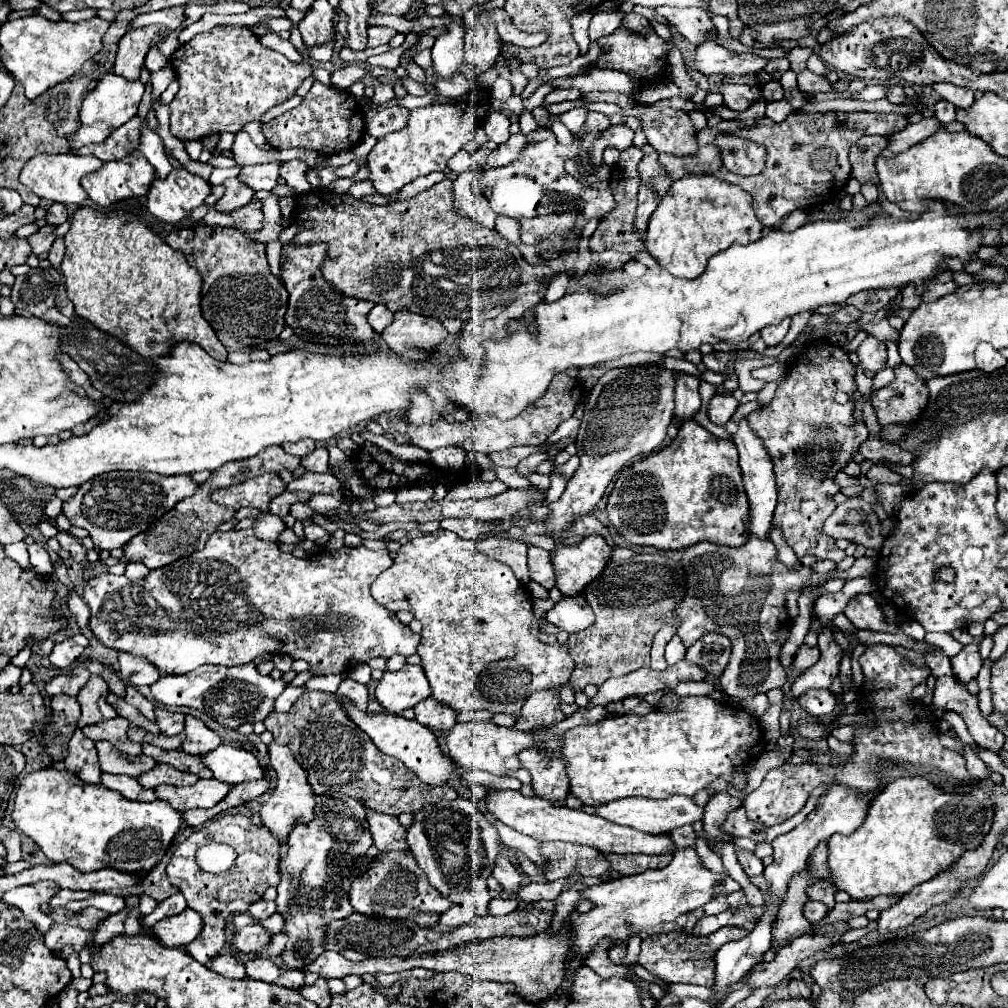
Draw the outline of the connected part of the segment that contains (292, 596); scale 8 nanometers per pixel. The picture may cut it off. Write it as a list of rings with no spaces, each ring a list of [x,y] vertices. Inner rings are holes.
[[[243,529],[215,533],[205,543],[203,551],[183,557],[169,567],[149,571],[149,575],[139,581],[129,581],[125,575],[99,573],[87,581],[83,599],[91,609],[89,627],[105,647],[145,657],[161,675],[185,675],[205,663],[229,667],[243,665],[255,661],[263,653],[271,653],[305,659],[309,663],[309,673],[319,677],[345,673],[375,657],[389,659],[395,653],[407,657],[417,651],[421,637],[369,593],[371,583],[391,565],[393,559],[387,551],[371,551],[363,545],[321,551],[319,555],[297,559],[291,553],[281,553],[277,543],[257,539],[253,529]],[[323,617],[337,619],[337,625],[297,623]]]

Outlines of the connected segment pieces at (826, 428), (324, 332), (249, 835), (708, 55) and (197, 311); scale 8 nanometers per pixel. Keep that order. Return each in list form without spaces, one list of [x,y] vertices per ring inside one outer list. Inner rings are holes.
[[[829,343],[811,345],[795,359],[787,381],[779,385],[771,403],[747,415],[749,427],[761,437],[775,465],[777,507],[771,525],[783,531],[797,557],[813,555],[831,561],[845,557],[845,551],[823,535],[823,523],[837,507],[833,501],[833,495],[841,491],[835,485],[837,473],[845,469],[859,445],[869,437],[865,423],[859,423],[853,415],[855,391],[855,367],[849,355]]]
[[[309,243],[309,245],[285,245],[281,255],[285,261],[281,261],[281,281],[289,293],[289,307],[285,313],[285,325],[293,329],[293,333],[303,339],[305,343],[317,343],[317,345],[355,345],[355,343],[371,343],[377,333],[367,323],[367,313],[375,307],[371,301],[361,301],[349,295],[343,295],[341,291],[335,291],[331,283],[327,283],[321,275],[323,259],[327,259],[327,243]]]
[[[221,815],[203,825],[203,829],[189,835],[185,843],[181,843],[171,861],[169,861],[169,881],[183,893],[187,899],[187,907],[197,911],[203,919],[203,931],[199,933],[199,939],[185,945],[185,951],[191,957],[199,957],[199,963],[207,963],[219,951],[225,947],[225,919],[235,913],[243,913],[249,909],[251,903],[255,903],[267,887],[279,885],[279,841],[263,829],[263,825],[253,825],[249,817],[245,815]],[[207,843],[227,843],[233,845],[237,851],[235,865],[219,875],[205,873],[195,865],[195,851],[201,845]]]
[[[707,41],[697,47],[697,57],[695,57],[695,67],[703,75],[713,75],[713,73],[723,73],[723,75],[749,75],[749,73],[759,73],[765,69],[769,59],[755,55],[755,53],[735,53],[731,49],[721,47],[715,41]]]
[[[81,207],[71,219],[71,229],[65,235],[65,245],[67,251],[61,263],[61,273],[67,279],[67,295],[81,319],[89,321],[99,331],[117,337],[123,345],[145,359],[167,355],[175,343],[185,339],[203,347],[217,361],[227,361],[227,349],[221,345],[215,331],[201,315],[201,275],[187,263],[183,253],[173,251],[135,215],[127,211],[99,213]]]

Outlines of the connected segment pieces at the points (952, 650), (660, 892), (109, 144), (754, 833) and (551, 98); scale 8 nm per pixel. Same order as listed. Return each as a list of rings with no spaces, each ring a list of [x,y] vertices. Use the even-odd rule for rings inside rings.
[[[927,633],[927,635],[925,635],[925,643],[939,647],[939,649],[945,651],[945,655],[949,655],[949,657],[953,657],[959,649],[963,649],[963,645],[957,643],[949,633]]]
[[[691,825],[677,827],[675,831],[671,831],[671,839],[679,843],[679,851],[675,851],[673,861],[665,869],[649,869],[639,875],[621,877],[611,883],[599,883],[587,887],[583,891],[583,899],[591,901],[593,909],[589,913],[571,915],[569,922],[554,937],[550,935],[554,930],[549,927],[533,937],[503,935],[491,939],[477,939],[475,943],[469,941],[437,955],[391,957],[391,959],[369,957],[363,961],[349,961],[341,953],[325,951],[319,959],[313,961],[313,965],[309,965],[309,971],[327,979],[329,977],[343,979],[345,975],[365,975],[365,973],[369,975],[401,973],[413,967],[425,967],[437,973],[457,971],[477,979],[513,983],[515,991],[524,1001],[538,1006],[551,997],[556,988],[563,983],[563,971],[567,971],[567,959],[571,959],[571,955],[579,955],[579,959],[585,961],[585,957],[605,939],[611,939],[611,947],[623,945],[629,941],[631,935],[639,935],[641,931],[651,929],[655,925],[675,921],[679,915],[705,905],[715,895],[729,895],[733,891],[741,891],[741,885],[733,881],[729,875],[711,873],[701,863],[699,855],[695,853],[695,831]],[[539,973],[553,973],[553,975],[543,975],[543,983],[537,985]]]
[[[135,115],[121,129],[111,133],[103,143],[87,145],[87,147],[83,147],[77,153],[81,153],[81,155],[95,155],[101,161],[123,159],[123,157],[127,157],[127,155],[131,155],[133,151],[139,149],[141,129],[143,129],[143,121],[139,119],[139,115]]]
[[[743,807],[735,809],[733,813],[729,813],[727,821],[723,823],[723,831],[729,833],[729,835],[735,835],[735,837],[749,837],[755,843],[765,841],[765,827],[763,825],[757,825],[751,819],[747,819]]]
[[[555,89],[551,91],[547,97],[545,97],[545,105],[551,105],[551,103],[561,103],[561,101],[575,101],[579,99],[581,93],[575,91],[575,89]]]

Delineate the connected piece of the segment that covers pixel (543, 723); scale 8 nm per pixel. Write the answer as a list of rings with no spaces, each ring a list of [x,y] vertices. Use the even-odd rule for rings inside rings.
[[[559,687],[537,691],[527,699],[521,709],[521,717],[515,723],[515,729],[529,731],[535,727],[548,728],[566,719],[559,709]]]

